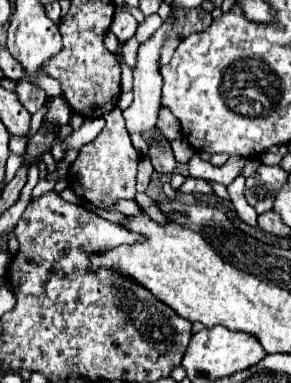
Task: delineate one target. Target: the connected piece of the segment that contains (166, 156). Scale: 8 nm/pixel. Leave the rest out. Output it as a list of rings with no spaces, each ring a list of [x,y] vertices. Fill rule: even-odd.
[[[160,136],[160,140],[162,140],[162,142],[150,146],[148,156],[150,156],[150,160],[152,160],[154,170],[164,172],[164,174],[170,174],[170,172],[174,170],[174,166],[176,166],[176,160],[174,160],[174,156],[172,156],[172,150],[170,150],[168,140],[164,140],[162,136]]]

